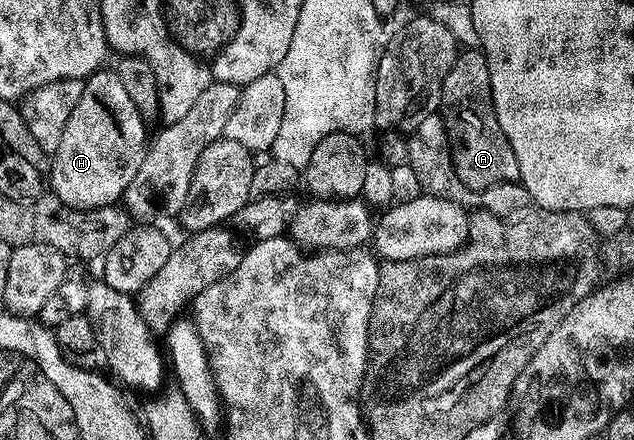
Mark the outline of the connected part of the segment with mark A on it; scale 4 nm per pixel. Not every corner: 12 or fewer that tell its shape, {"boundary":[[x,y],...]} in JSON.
{"boundary":[[460,49],[438,113],[461,184],[519,181],[482,50]]}

